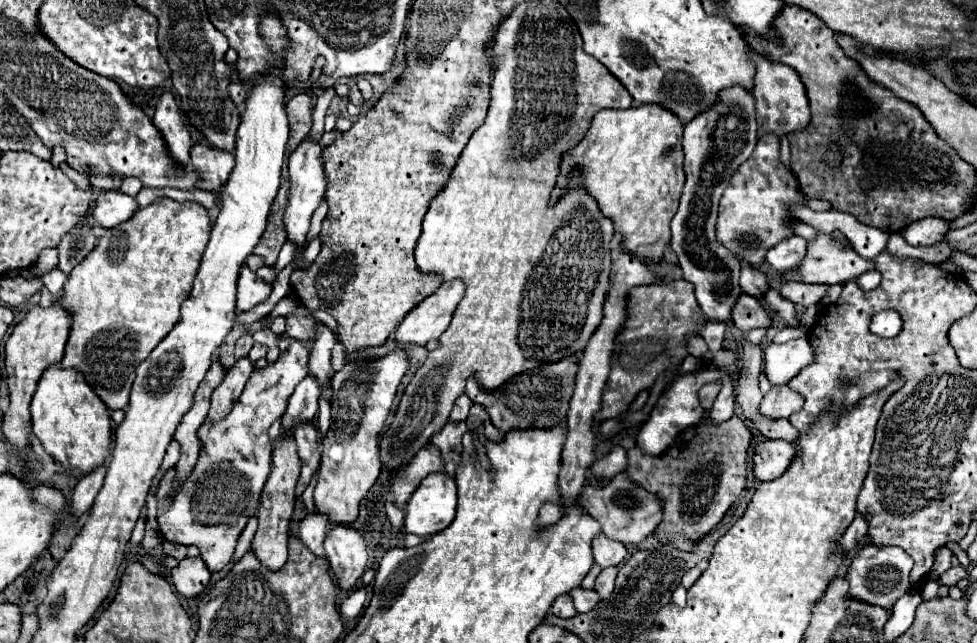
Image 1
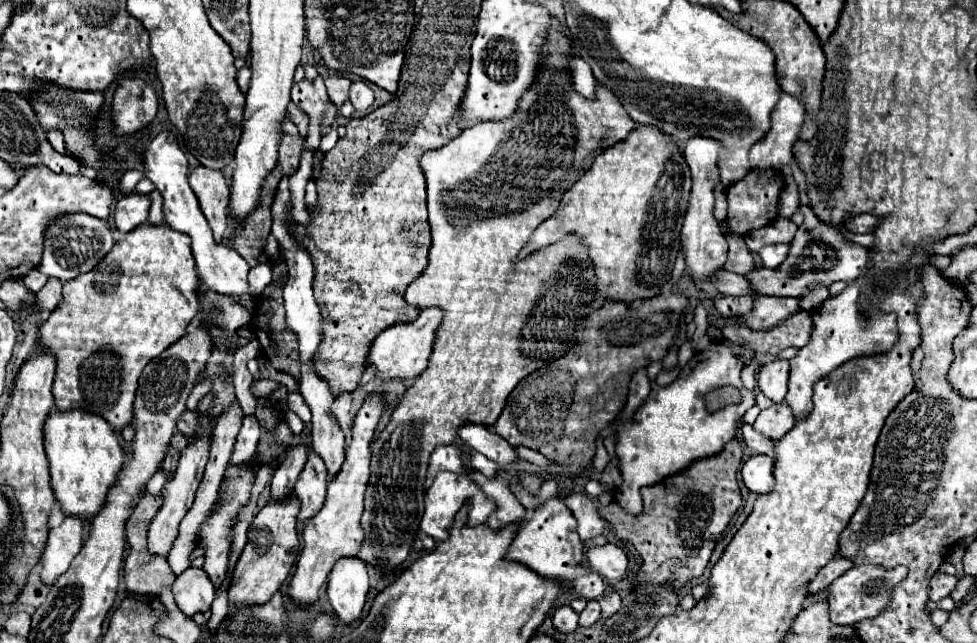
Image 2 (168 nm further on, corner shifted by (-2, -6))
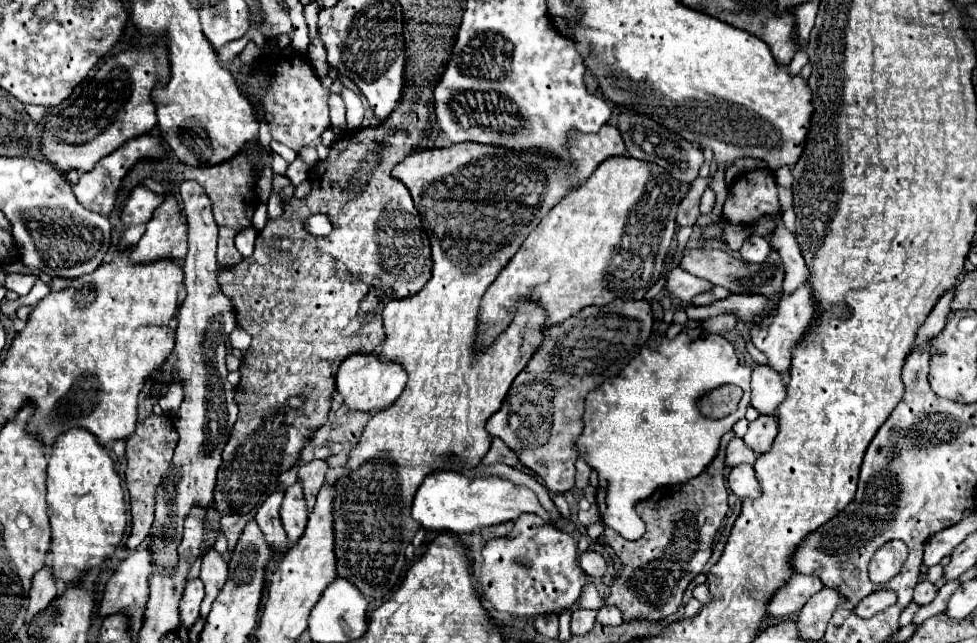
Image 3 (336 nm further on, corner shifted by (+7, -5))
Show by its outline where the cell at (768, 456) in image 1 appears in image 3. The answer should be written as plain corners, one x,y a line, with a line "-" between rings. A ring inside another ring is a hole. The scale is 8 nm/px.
738,465
730,471
728,475
728,487
732,493
740,499
756,499
760,497
760,483
754,477
754,467
752,465

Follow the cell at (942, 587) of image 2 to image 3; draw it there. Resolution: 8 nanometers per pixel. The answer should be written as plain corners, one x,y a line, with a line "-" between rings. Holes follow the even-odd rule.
924,579
924,581
920,581
918,585
916,585
916,589
914,589
914,597
912,597
912,601
916,603
916,605
928,605
928,603
932,603
932,599
936,597
936,587
928,581
928,579

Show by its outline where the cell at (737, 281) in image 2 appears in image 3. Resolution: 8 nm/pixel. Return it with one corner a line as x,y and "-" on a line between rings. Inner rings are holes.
674,267
668,275
666,275
666,291
668,295
680,299
682,303
690,303
694,295
704,293
704,289
712,289
712,285
708,281
702,281
700,277
694,277
690,273
686,273
684,269

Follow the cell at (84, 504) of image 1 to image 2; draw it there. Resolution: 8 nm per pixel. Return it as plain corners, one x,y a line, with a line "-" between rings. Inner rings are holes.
69,516
57,530
49,532
49,540
43,552
43,584
53,584
57,576
61,576
69,568
75,554
79,554
85,538
85,524
85,520

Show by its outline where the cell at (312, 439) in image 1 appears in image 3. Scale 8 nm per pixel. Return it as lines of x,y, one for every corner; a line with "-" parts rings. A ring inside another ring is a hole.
300,483
286,489
286,495
280,507
280,519
288,535
288,541
296,543
302,537
308,523
308,509
304,503
304,493
302,493

